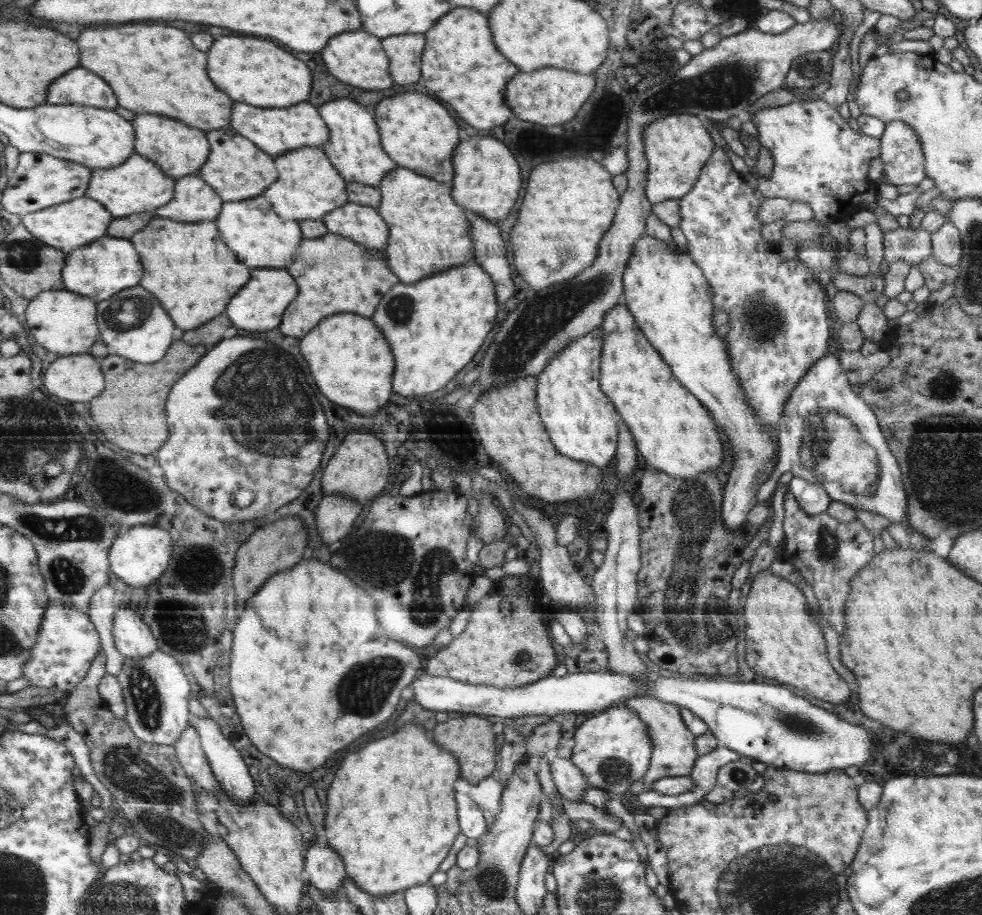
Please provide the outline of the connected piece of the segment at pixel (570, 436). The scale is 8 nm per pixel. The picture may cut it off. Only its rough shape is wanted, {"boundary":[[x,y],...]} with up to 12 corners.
{"boundary":[[603,331],[537,376],[539,414],[568,458],[614,458],[615,404],[600,383]]}

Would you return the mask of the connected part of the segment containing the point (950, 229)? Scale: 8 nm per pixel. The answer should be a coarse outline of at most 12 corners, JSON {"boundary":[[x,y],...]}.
{"boundary":[[950,222],[931,233],[931,259],[956,267],[962,232]]}

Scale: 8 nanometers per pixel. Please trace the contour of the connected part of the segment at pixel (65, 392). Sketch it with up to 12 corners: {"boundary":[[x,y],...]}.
{"boundary":[[60,356],[44,378],[52,396],[90,404],[107,390],[102,360]]}

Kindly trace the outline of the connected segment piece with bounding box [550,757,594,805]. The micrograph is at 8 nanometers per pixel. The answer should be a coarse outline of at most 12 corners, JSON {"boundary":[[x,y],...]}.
{"boundary":[[569,759],[550,762],[557,792],[582,805],[583,792],[594,788]]}

